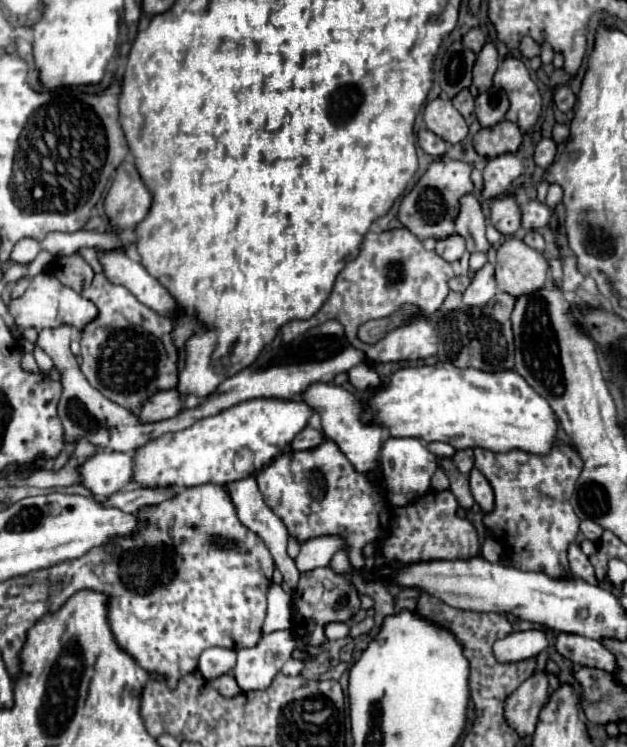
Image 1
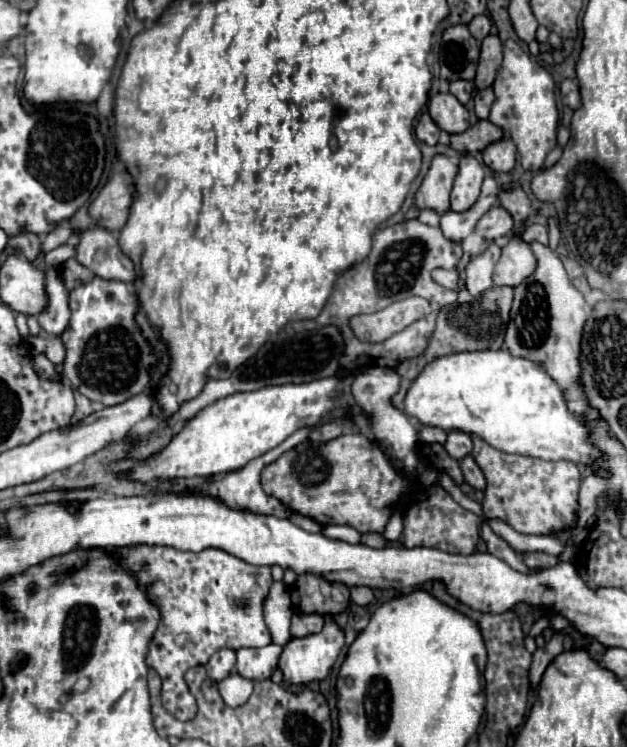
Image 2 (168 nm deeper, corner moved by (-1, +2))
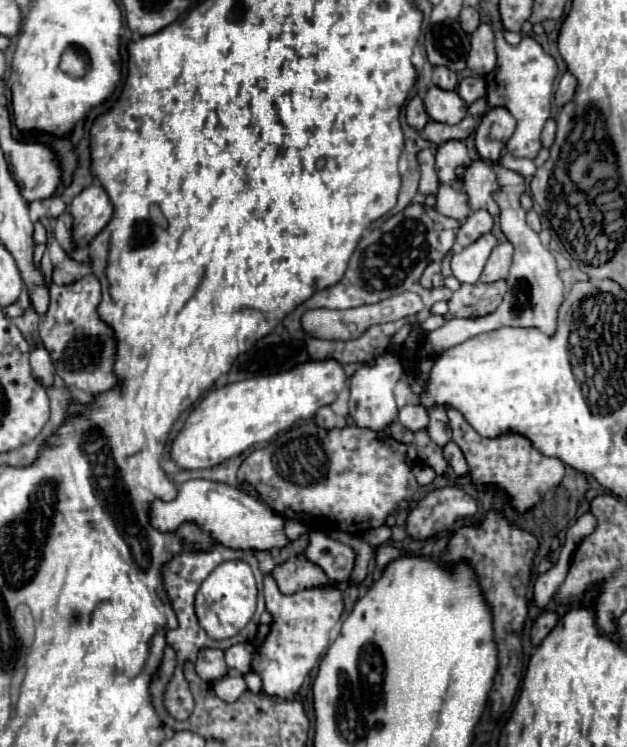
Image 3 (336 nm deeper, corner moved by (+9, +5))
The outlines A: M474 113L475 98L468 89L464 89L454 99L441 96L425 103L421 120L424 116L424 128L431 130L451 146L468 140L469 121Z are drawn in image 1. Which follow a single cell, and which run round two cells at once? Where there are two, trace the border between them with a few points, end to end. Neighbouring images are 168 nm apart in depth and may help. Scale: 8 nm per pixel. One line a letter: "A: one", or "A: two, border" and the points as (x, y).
A: two, border (451, 99), (453, 107), (469, 120)

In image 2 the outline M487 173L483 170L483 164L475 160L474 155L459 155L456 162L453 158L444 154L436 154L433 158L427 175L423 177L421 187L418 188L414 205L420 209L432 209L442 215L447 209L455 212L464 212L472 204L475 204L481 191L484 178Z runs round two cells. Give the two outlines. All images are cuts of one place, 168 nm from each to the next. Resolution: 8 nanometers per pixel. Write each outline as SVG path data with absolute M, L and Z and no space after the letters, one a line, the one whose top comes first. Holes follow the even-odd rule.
M436 154L415 194L414 205L420 209L431 208L439 215L450 209L450 192L457 169L457 162L453 158Z
M459 155L458 169L450 192L450 210L464 212L475 204L487 173L474 155Z

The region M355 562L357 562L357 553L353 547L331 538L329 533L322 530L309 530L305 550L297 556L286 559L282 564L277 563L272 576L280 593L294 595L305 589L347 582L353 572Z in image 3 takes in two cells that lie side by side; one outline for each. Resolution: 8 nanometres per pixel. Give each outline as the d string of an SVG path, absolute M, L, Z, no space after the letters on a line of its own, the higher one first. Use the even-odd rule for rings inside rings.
M322 530L308 531L308 543L301 553L321 567L334 585L347 582L357 562L353 547L331 538L329 533Z
M302 553L286 559L282 564L277 563L272 571L272 576L279 588L279 592L284 593L284 595L294 595L305 589L327 587L331 584L327 575L323 572L323 569L318 565L313 564L313 562L310 562Z

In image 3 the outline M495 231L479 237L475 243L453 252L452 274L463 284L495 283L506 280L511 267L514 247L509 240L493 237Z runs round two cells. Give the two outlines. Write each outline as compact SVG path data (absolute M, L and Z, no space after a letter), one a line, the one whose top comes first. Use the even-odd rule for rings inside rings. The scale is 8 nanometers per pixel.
M495 231L486 233L479 237L475 243L459 249L461 253L453 252L450 267L452 274L461 284L480 282L485 264L491 256L493 248L500 241L499 237L496 239L493 237L495 234Z
M501 239L493 248L480 276L480 283L495 283L506 280L514 256L514 247L509 240Z

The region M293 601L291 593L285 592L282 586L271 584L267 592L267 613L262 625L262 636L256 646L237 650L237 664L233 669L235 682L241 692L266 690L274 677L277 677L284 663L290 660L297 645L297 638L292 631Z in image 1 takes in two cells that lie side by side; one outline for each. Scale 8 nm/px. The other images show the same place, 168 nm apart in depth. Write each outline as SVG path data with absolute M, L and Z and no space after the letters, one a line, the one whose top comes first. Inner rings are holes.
M271 584L267 592L267 613L262 625L263 634L278 630L292 629L293 601L291 593L285 592L282 586Z
M292 629L278 630L262 633L256 646L237 650L233 676L239 690L250 692L269 688L284 663L292 657L297 642Z

